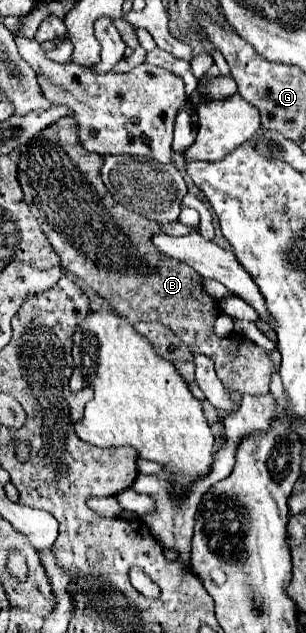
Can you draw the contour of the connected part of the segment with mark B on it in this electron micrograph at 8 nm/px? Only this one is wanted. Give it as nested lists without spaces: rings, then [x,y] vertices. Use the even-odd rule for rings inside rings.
[[[61,117],[53,125],[45,127],[37,137],[33,137],[23,149],[19,159],[19,183],[25,193],[25,201],[29,203],[31,213],[39,221],[45,237],[49,239],[51,247],[61,259],[63,269],[79,277],[87,287],[91,287],[101,299],[105,299],[113,311],[129,319],[129,323],[137,321],[159,321],[161,325],[169,327],[181,341],[189,345],[191,351],[203,353],[215,363],[215,371],[219,379],[225,383],[227,389],[235,389],[239,393],[249,395],[267,395],[271,373],[275,369],[269,355],[257,347],[257,345],[245,345],[241,339],[233,343],[229,337],[219,339],[213,333],[213,321],[217,319],[217,303],[211,299],[201,285],[201,277],[185,263],[179,263],[175,259],[163,259],[159,251],[151,245],[151,235],[155,233],[167,233],[167,235],[187,235],[191,227],[185,227],[181,223],[169,223],[165,227],[159,227],[157,223],[143,219],[139,213],[127,211],[123,205],[119,205],[107,191],[107,187],[101,183],[101,169],[103,157],[97,153],[89,153],[83,149],[77,137],[77,121],[69,117]]]

